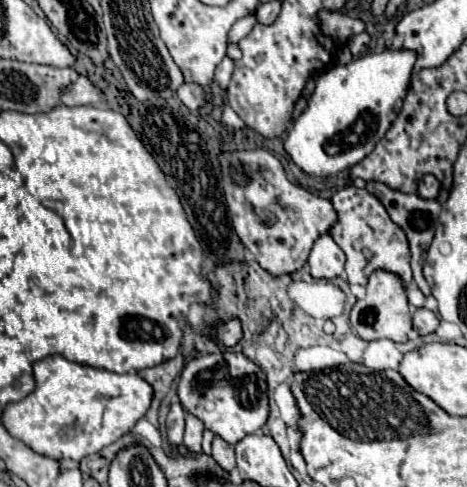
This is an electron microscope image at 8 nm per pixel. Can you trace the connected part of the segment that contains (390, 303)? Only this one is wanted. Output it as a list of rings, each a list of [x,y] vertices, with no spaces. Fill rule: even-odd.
[[[378,269],[370,275],[370,281],[366,285],[366,297],[358,299],[356,305],[352,307],[350,321],[354,331],[364,339],[364,341],[374,341],[374,339],[392,339],[396,343],[406,343],[408,341],[408,331],[412,329],[412,315],[406,299],[406,289],[404,283],[398,275]]]

